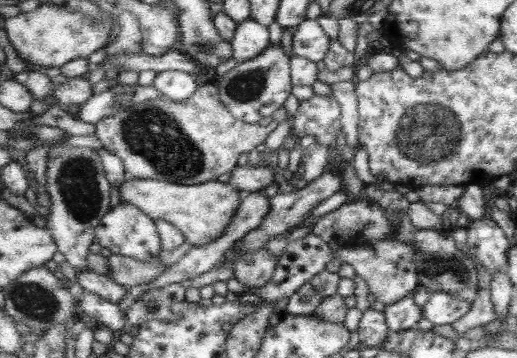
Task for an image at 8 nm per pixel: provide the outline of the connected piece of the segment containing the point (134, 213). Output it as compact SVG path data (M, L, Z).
M120 202L115 208L103 217L103 222L98 226L98 241L102 247L119 254L140 260L151 261L164 251L161 244L161 234L157 230L155 219L147 211L133 203Z

